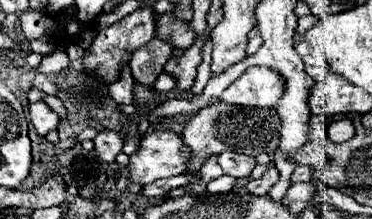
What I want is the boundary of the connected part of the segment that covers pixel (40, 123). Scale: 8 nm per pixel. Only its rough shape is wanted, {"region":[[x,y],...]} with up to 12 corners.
{"region":[[45,102],[29,104],[39,136],[59,126],[59,116]]}

